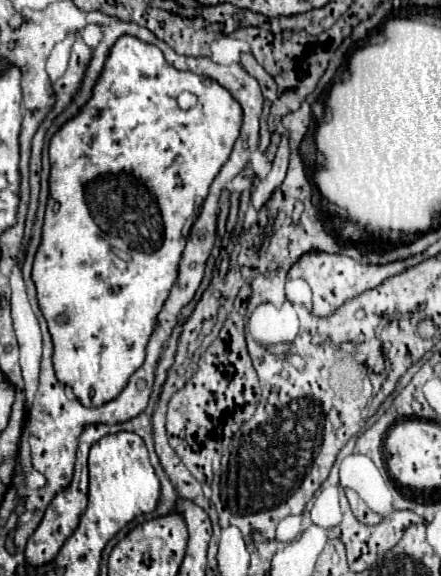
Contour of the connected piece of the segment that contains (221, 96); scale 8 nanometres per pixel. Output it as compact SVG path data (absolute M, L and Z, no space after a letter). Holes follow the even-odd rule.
M123 35L115 47L111 49L111 55L107 57L107 63L103 67L103 75L99 77L99 83L93 87L93 97L89 103L81 109L73 121L65 123L51 139L49 145L49 155L51 155L51 177L49 177L49 205L47 205L47 215L45 215L45 225L43 225L43 241L35 257L33 265L33 281L37 287L37 301L43 311L43 317L47 319L49 333L53 337L53 365L55 365L55 375L59 383L67 385L73 389L75 397L85 405L85 407L101 407L115 399L129 383L129 377L143 365L145 361L145 347L149 343L151 333L157 327L157 315L163 309L171 287L177 281L177 269L179 261L185 249L185 239L187 239L187 229L193 223L193 213L195 213L195 201L205 199L207 191L223 167L223 163L229 159L231 149L239 137L243 121L243 109L241 105L233 99L233 95L221 87L217 81L211 83L209 77L195 75L191 71L179 71L173 65L169 65L161 53L151 43L145 43L137 37ZM181 91L191 91L197 95L197 105L189 111L181 111L177 105L177 97Z

